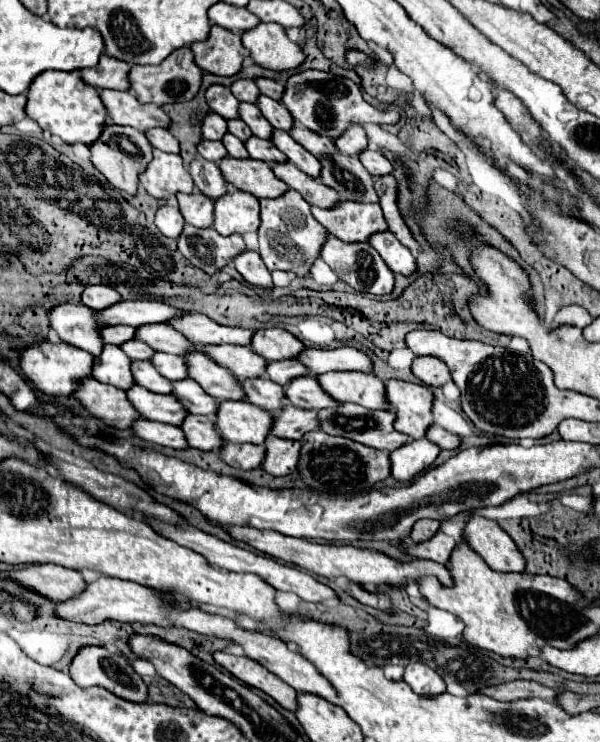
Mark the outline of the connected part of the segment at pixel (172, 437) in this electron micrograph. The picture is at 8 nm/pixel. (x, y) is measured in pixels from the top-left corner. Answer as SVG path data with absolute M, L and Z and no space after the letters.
M139 419L133 427L133 433L137 437L141 437L143 441L157 443L161 447L173 447L173 449L187 449L189 447L181 427L173 427L173 425L165 425L165 423L153 423L149 419Z

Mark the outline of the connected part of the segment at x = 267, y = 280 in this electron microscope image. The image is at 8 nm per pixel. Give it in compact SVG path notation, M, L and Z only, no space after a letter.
M245 251L245 255L237 255L237 259L233 259L233 267L243 275L243 279L249 285L255 285L255 287L267 289L267 291L273 289L271 273L261 263L261 257L257 251Z

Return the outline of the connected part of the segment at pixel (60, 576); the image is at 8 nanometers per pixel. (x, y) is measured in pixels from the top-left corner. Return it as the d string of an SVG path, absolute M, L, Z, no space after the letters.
M29 565L25 569L1 573L1 579L13 579L49 601L65 601L85 587L85 581L77 571L57 565Z

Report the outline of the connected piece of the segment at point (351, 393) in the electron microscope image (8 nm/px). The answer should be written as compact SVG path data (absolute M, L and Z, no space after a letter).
M337 371L319 375L321 387L341 403L357 403L367 409L389 411L389 401L385 397L385 385L375 375L365 375L359 371Z

